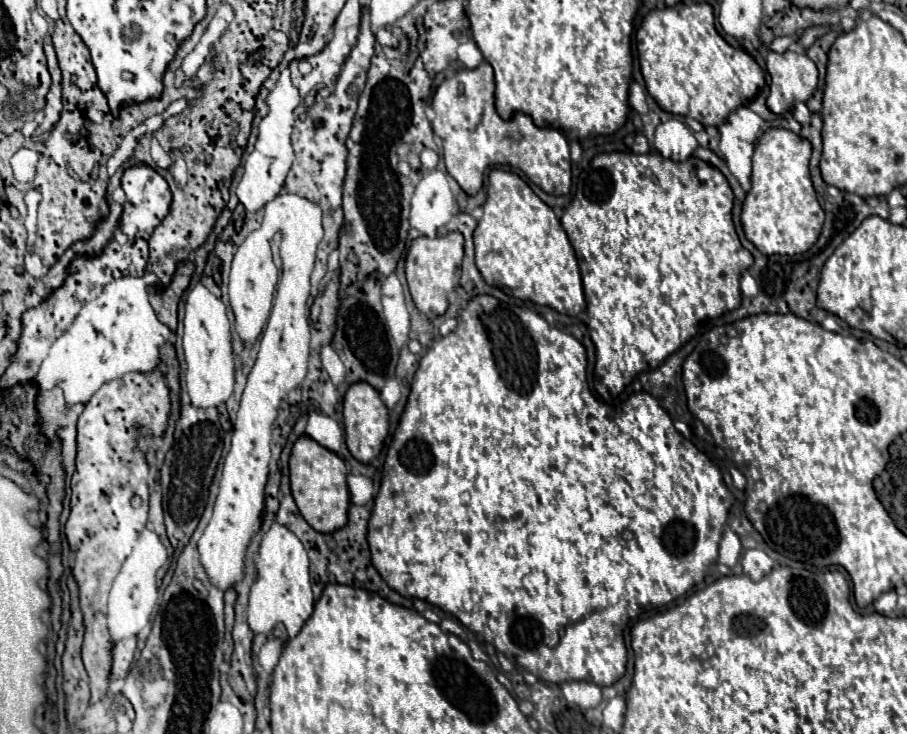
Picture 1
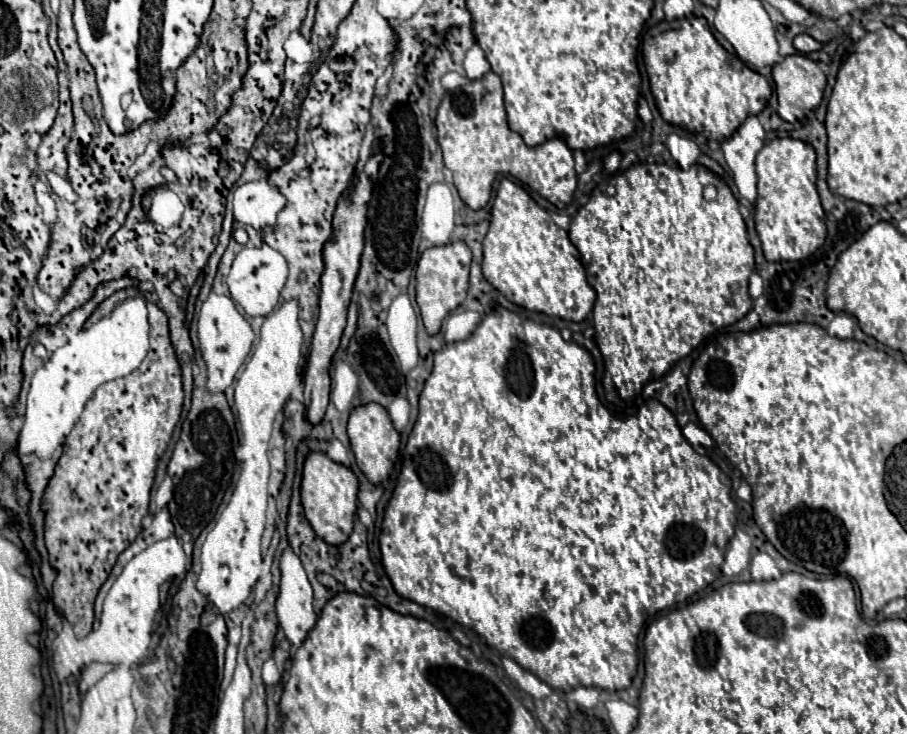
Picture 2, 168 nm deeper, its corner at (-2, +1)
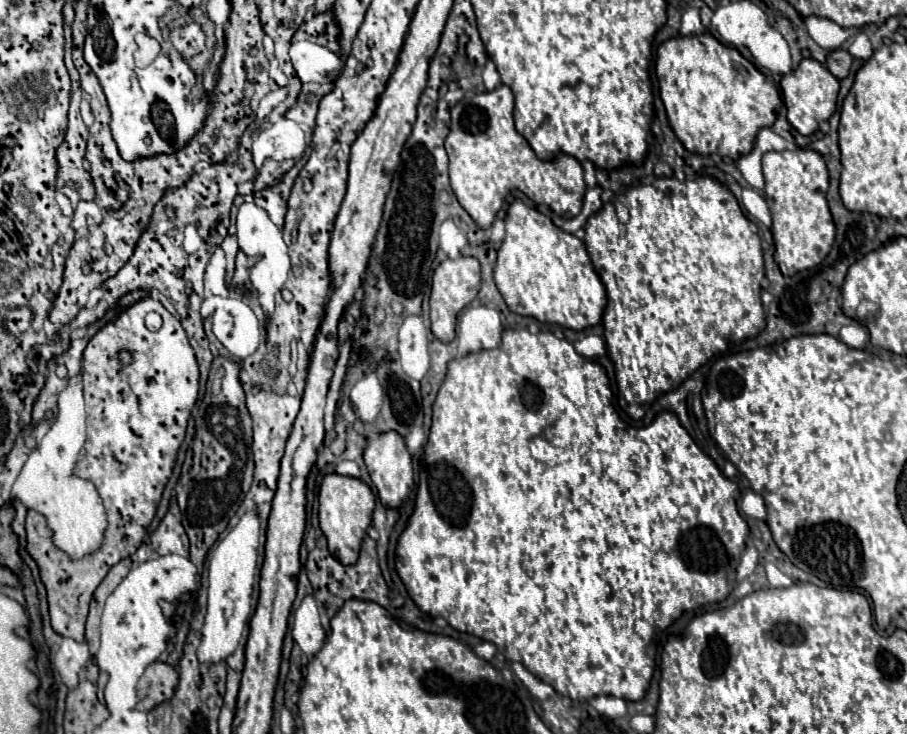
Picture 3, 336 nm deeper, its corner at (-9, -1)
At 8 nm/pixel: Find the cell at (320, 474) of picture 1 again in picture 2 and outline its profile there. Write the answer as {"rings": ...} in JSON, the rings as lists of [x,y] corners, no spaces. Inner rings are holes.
{"rings":[[[310,453],[302,469],[300,497],[306,519],[310,521],[312,529],[320,539],[324,539],[330,545],[340,545],[350,537],[354,515],[358,509],[358,479],[348,467],[334,463],[326,453]]]}

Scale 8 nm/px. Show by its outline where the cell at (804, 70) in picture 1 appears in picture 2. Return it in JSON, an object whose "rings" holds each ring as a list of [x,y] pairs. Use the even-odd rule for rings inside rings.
{"rings":[[[802,53],[788,55],[780,63],[776,63],[772,67],[772,79],[774,79],[774,85],[776,85],[778,115],[784,121],[794,123],[796,119],[802,119],[808,111],[816,109],[820,105],[820,101],[822,101],[824,87],[826,87],[826,75],[822,73],[822,69],[810,57],[806,57]]]}

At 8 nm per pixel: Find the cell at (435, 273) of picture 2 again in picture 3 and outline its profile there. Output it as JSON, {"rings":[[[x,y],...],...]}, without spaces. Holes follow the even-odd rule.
{"rings":[[[461,257],[457,261],[445,259],[435,269],[429,303],[431,303],[431,331],[439,341],[451,343],[455,339],[457,315],[463,307],[467,307],[477,297],[479,287],[481,287],[481,271],[479,271],[479,261],[473,257]]]}

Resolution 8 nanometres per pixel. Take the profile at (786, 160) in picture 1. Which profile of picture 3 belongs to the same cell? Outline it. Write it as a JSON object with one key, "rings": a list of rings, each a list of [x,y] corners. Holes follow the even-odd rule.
{"rings":[[[771,151],[763,157],[765,199],[773,217],[775,261],[783,275],[793,277],[799,271],[819,265],[831,251],[835,241],[835,223],[825,199],[829,173],[817,151]]]}

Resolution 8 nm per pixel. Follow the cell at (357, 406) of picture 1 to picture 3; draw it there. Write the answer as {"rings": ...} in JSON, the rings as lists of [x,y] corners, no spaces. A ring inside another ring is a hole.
{"rings":[[[389,431],[389,433],[383,433],[375,439],[369,439],[367,449],[365,449],[365,465],[367,465],[367,471],[371,475],[373,485],[377,487],[377,495],[379,495],[383,507],[387,507],[387,509],[401,507],[407,501],[407,497],[415,485],[413,483],[411,453],[407,451],[403,437],[397,435],[395,431]]]}

